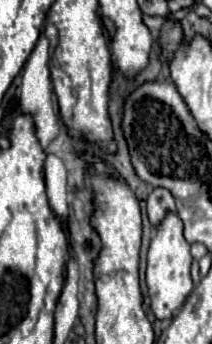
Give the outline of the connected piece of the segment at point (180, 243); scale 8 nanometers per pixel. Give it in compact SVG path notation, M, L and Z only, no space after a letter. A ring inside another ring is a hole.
M167 212L165 218L157 224L147 252L147 288L151 298L151 310L159 320L173 318L173 314L183 306L183 302L191 294L191 262L193 258L189 254L189 242L183 236L183 222L177 216L177 212Z

